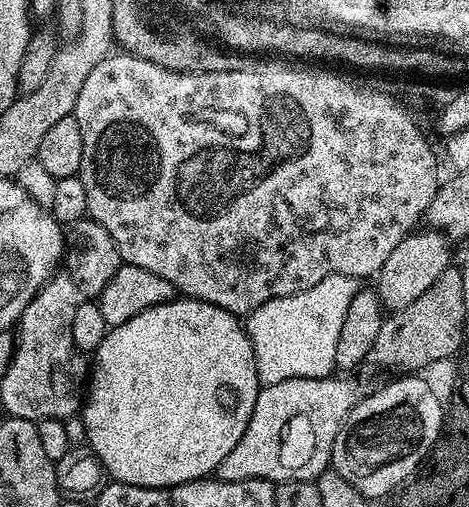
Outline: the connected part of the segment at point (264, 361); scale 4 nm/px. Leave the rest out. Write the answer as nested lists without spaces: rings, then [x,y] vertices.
[[[336,275],[323,277],[319,285],[311,285],[311,289],[303,289],[303,293],[275,297],[259,305],[259,309],[247,316],[243,326],[249,332],[257,362],[257,378],[262,384],[278,383],[295,377],[327,379],[334,374],[335,341],[339,341],[339,329],[343,329],[343,317],[347,317],[347,305],[351,305],[354,293],[354,288],[348,285],[348,282],[339,281]]]

